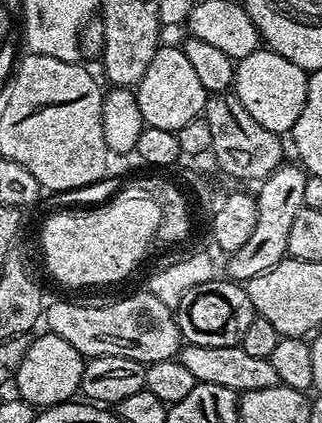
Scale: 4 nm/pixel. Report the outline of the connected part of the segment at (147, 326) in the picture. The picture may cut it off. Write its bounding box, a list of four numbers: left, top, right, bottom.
[44,289,180,365]

